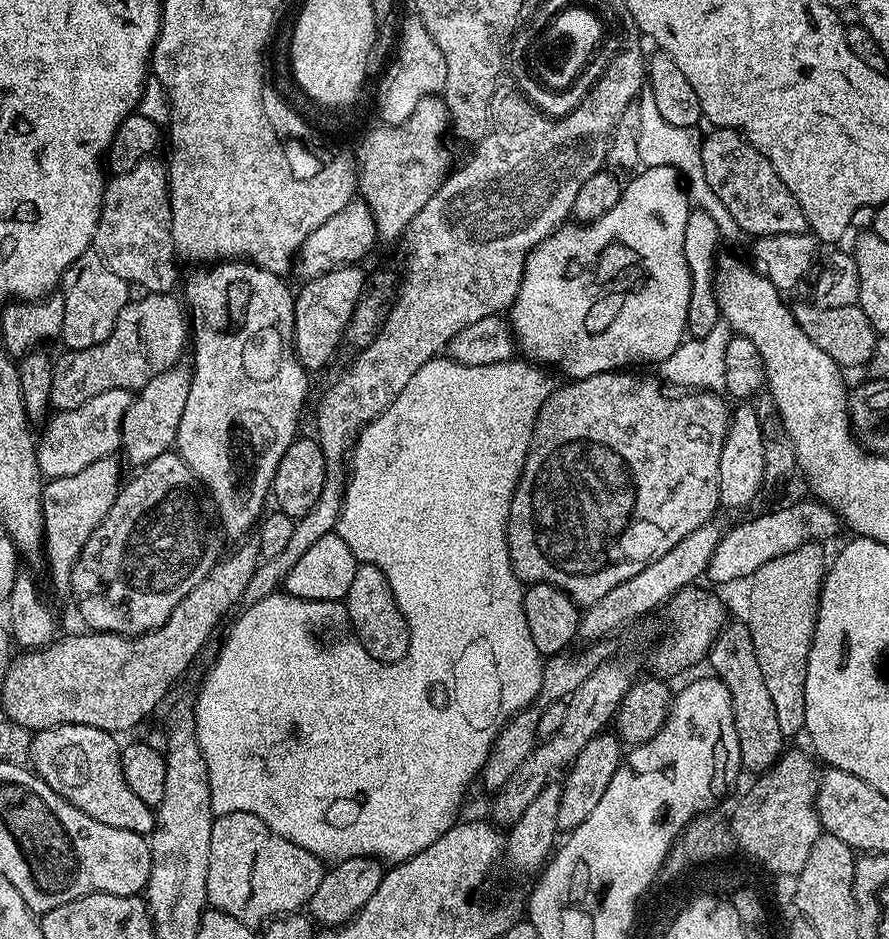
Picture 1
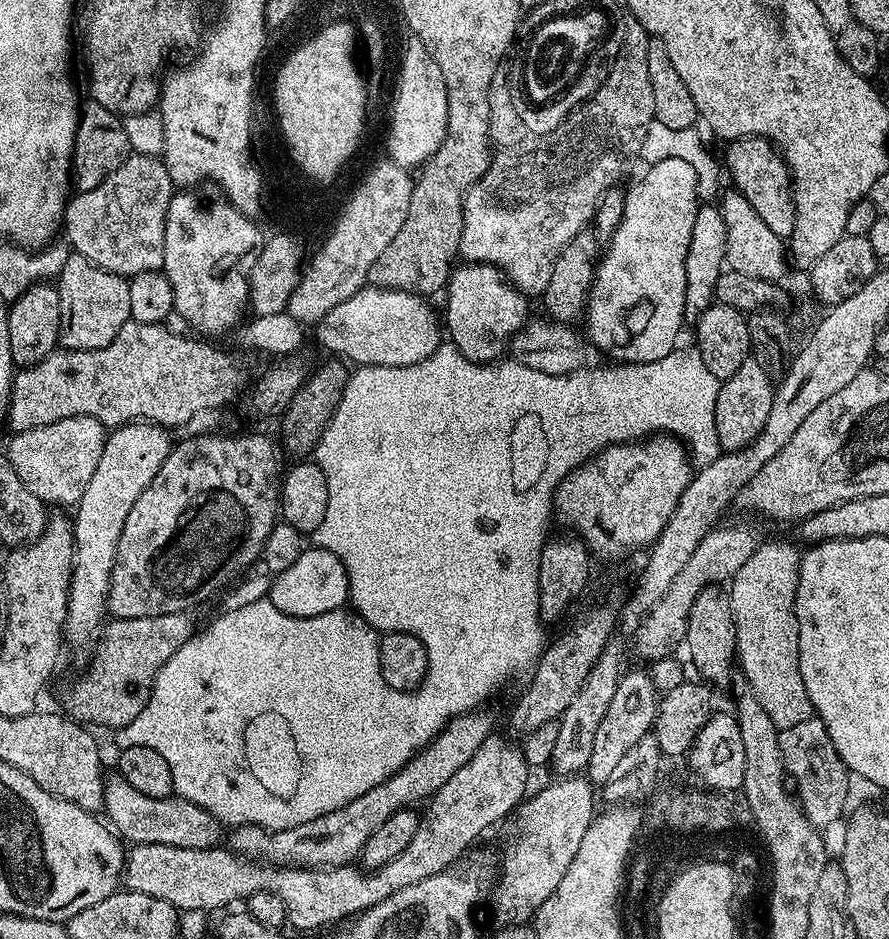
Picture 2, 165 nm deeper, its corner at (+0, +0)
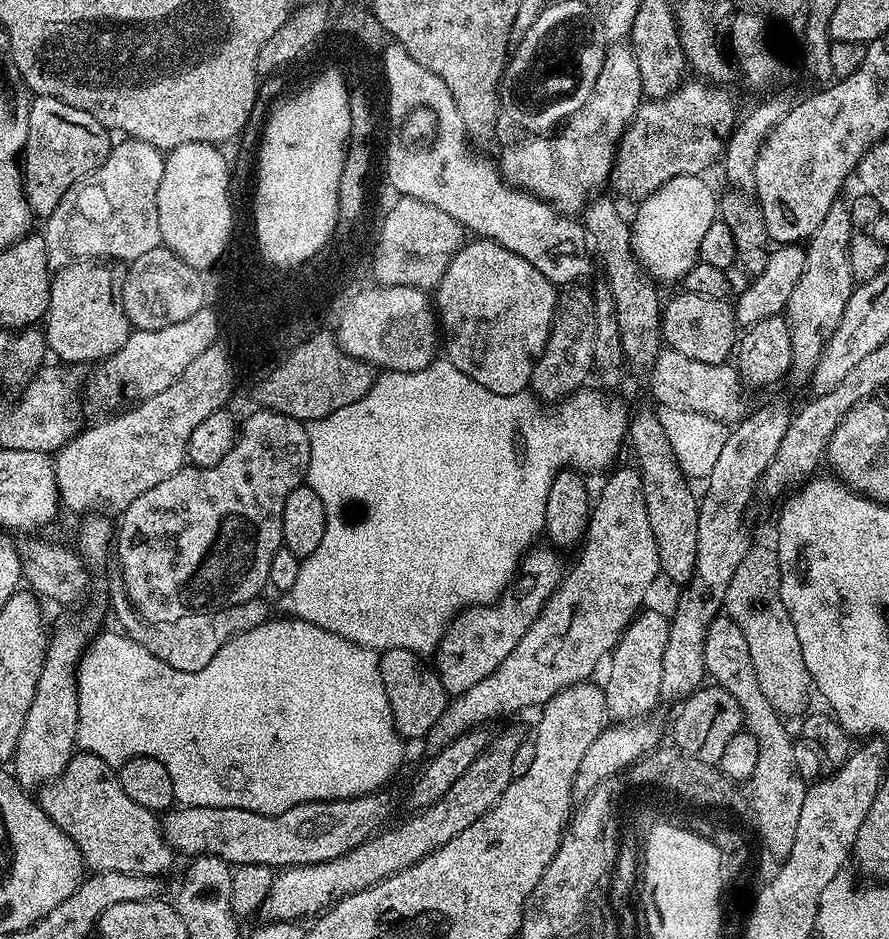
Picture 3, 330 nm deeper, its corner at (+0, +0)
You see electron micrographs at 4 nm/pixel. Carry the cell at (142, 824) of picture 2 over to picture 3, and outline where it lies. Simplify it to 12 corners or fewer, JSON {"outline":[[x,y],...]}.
{"outline":[[384,790],[277,816],[176,806],[188,858],[273,870],[325,864],[389,823]]}

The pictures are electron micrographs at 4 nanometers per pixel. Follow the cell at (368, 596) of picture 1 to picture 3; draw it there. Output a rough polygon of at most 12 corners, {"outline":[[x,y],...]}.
{"outline":[[410,650],[379,653],[393,726],[427,737],[448,708],[440,676]]}

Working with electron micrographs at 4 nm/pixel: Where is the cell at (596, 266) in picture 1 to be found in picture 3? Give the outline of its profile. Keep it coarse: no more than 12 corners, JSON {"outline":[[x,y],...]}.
{"outline":[[700,176],[639,203],[632,249],[653,281],[683,281],[718,219]]}

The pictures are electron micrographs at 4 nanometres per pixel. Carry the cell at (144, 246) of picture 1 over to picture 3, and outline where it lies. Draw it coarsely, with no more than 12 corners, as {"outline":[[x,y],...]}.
{"outline":[[129,138],[43,221],[49,269],[161,247],[165,153]]}

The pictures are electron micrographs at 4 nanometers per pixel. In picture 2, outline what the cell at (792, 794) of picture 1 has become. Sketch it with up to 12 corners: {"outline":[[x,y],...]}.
{"outline":[[819,718],[781,728],[806,818],[845,815],[849,770]]}

